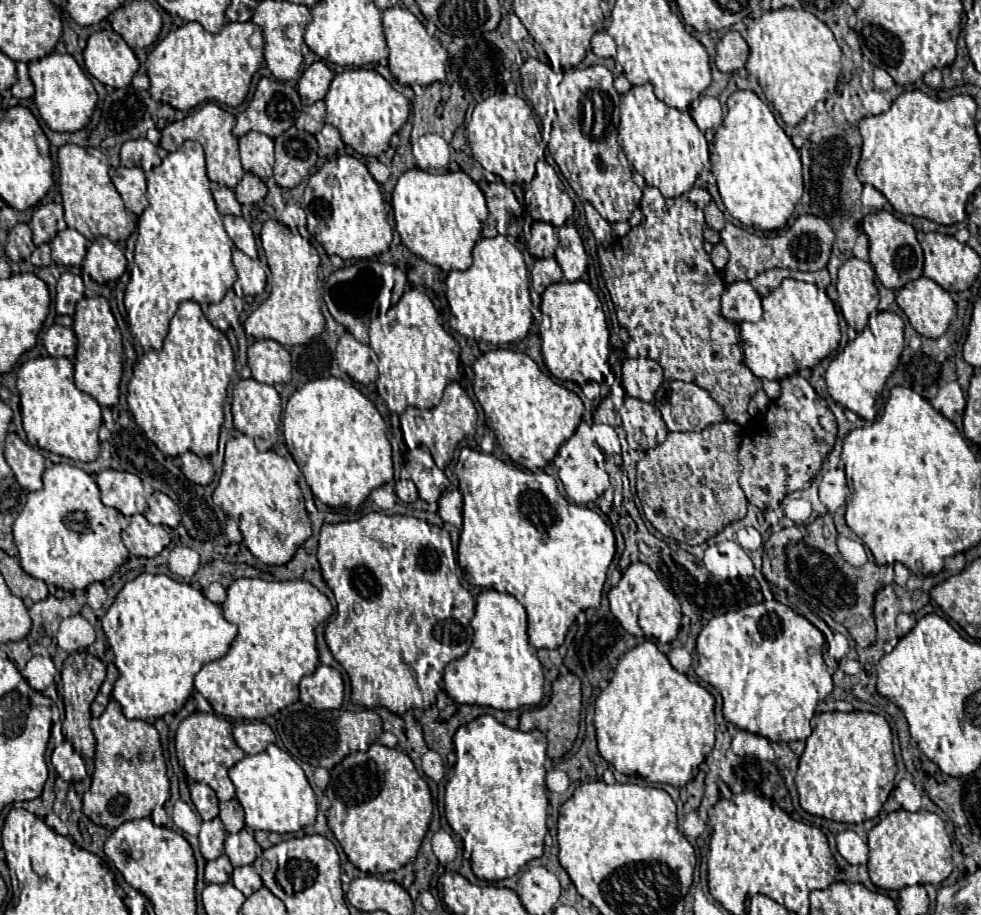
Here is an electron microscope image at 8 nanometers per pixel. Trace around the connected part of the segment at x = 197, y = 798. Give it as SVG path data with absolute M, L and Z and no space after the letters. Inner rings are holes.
M196 783L190 789L190 795L192 795L194 807L198 809L198 813L200 813L200 817L204 821L210 821L210 819L218 817L218 797L216 797L216 793L208 785Z

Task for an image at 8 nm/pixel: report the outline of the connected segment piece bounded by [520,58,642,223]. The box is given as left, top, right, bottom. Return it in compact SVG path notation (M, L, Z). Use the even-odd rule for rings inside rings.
M529 58L524 61L520 67L521 86L525 98L529 101L534 112L540 117L541 134L544 141L547 141L547 148L552 153L556 165L560 167L562 175L574 189L574 193L590 201L594 209L608 221L608 223L618 223L618 221L628 221L632 217L632 211L640 205L642 199L642 189L634 183L632 179L632 167L618 145L616 133L618 133L618 101L620 95L616 93L612 85L612 73L602 67L579 67L572 69L554 69L550 65L550 59L547 63L535 58Z

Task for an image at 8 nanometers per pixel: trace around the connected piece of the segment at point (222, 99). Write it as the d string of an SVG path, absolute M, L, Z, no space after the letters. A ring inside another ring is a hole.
M252 21L228 23L216 35L208 33L200 23L186 23L184 27L178 27L176 31L168 33L150 51L150 55L146 59L146 69L148 69L148 77L150 77L150 95L154 101L168 103L180 111L188 111L204 101L218 101L218 103L230 105L230 107L238 107L248 95L252 75L263 64L263 51L264 37L260 27L256 27Z

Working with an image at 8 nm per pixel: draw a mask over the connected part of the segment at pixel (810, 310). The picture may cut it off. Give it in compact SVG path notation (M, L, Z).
M784 279L782 285L762 299L764 315L758 323L742 323L740 337L746 365L758 379L778 381L792 373L812 369L838 349L840 327L832 299L816 285Z

